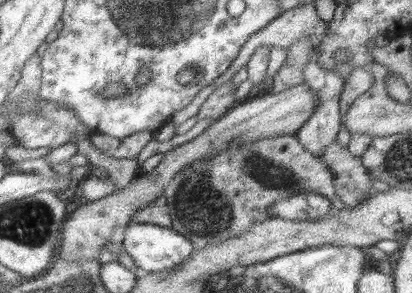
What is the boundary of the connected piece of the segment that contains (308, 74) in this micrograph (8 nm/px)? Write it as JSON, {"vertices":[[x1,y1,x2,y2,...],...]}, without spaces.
{"vertices":[[315,48,315,53,313,53,311,61,309,61,309,64,305,67,305,80,313,91,317,91,317,95,319,95,319,108,315,110,315,114,307,120,307,123,303,125,303,128,301,128,296,135,302,142,303,147,311,151,311,154,323,158,325,149,335,141,341,127,339,122,341,114,339,112,338,102,344,82,341,81,341,75,329,71,327,67,323,67,323,65,319,63,319,51,317,51,317,48]]}

